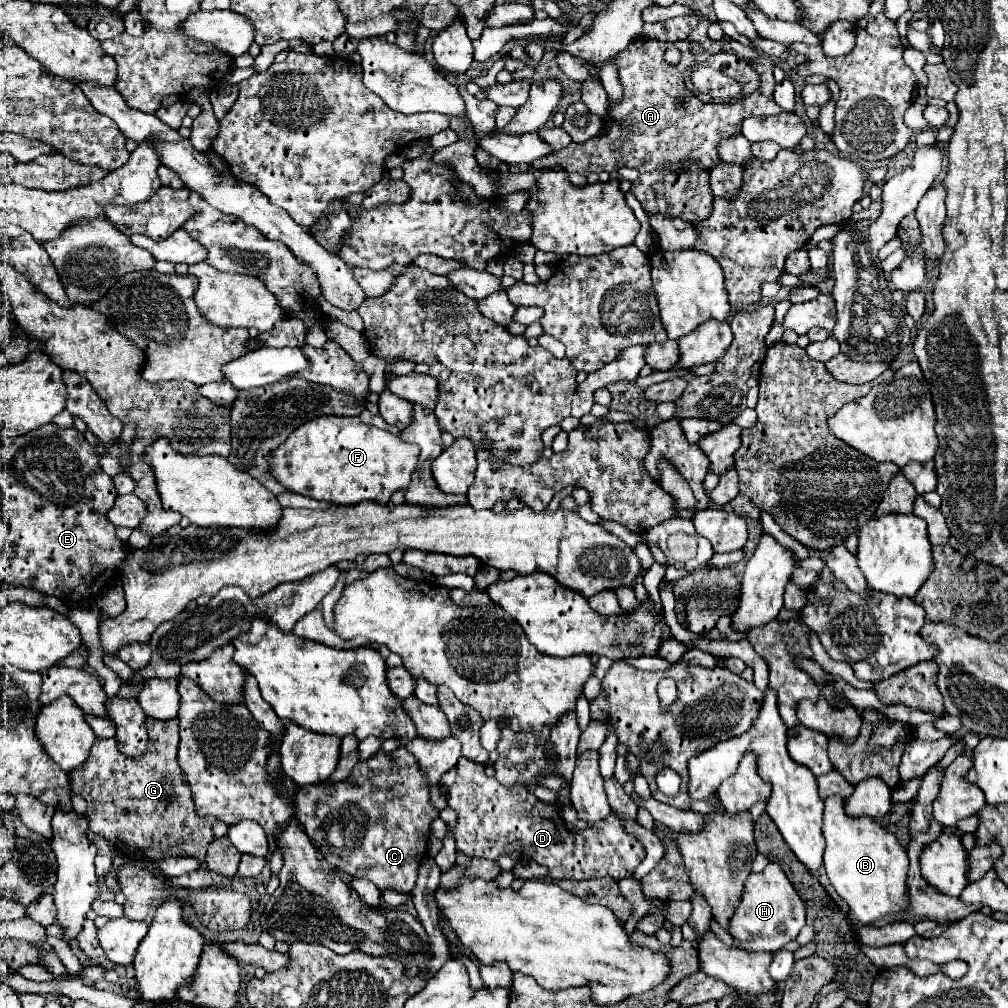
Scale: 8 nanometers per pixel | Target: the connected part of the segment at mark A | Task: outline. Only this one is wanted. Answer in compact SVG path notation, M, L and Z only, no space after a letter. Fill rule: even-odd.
M695 12L693 14L697 16L697 20L701 20L697 24L697 28L689 34L689 40L697 40L705 46L705 52L700 56L693 56L689 52L689 44L687 42L677 42L675 46L681 50L681 62L677 66L671 66L663 60L663 54L667 50L667 44L665 42L657 42L657 40L651 40L651 38L637 38L633 40L623 52L619 52L615 56L617 60L617 66L619 66L619 82L623 86L623 98L619 102L611 102L609 100L609 108L607 108L607 116L603 120L603 130L591 138L589 142L583 142L583 144L569 144L567 148L559 150L559 152L553 152L551 156L545 156L543 160L535 160L533 166L535 170L549 170L549 168L559 168L559 170L565 170L565 172L579 172L579 174L587 174L587 172L613 172L613 170L619 170L623 166L627 168L637 168L639 172L653 172L653 170L663 170L663 172L683 172L683 168L687 168L687 164L699 164L701 168L707 168L707 172L719 162L719 154L717 154L717 148L719 148L719 140L727 140L727 136L737 136L741 134L741 128L739 124L747 118L747 116L769 116L769 114L777 114L781 112L781 108L773 102L773 88L775 88L775 80L773 80L773 60L765 54L761 54L759 58L755 60L749 60L749 66L759 74L759 80L761 80L761 86L747 98L743 98L741 102L701 102L693 92L687 92L685 88L685 80L683 80L683 70L689 70L695 62L703 62L707 60L713 54L719 54L723 52L723 46L725 46L725 40L711 40L707 36L707 24L709 24L709 18L701 12ZM675 96L683 96L683 98L689 98L687 106L683 108L677 108L673 98Z

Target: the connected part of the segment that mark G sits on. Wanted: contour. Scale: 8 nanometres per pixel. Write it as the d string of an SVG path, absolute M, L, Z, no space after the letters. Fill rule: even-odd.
M147 718L145 724L149 742L143 756L123 756L115 738L95 740L85 764L69 774L71 788L87 802L89 830L109 840L125 858L145 862L167 856L193 856L203 862L207 846L215 840L211 830L215 818L195 812L191 788L177 764L179 722L177 718Z

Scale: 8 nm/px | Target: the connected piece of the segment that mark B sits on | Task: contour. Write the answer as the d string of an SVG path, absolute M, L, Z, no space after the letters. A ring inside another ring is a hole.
M827 798L825 802L825 816L823 816L823 836L825 836L825 856L823 856L823 866L829 876L831 886L837 890L837 894L849 904L851 914L865 926L875 922L881 916L897 916L901 918L907 914L907 868L909 868L909 858L907 850L899 844L897 836L877 824L871 818L851 818L843 812L843 800L839 798Z

